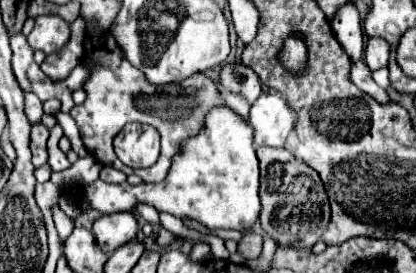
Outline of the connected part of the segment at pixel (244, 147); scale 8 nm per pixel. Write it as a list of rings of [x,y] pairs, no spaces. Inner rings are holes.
[[[218,107],[208,113],[208,119],[204,123],[204,129],[188,139],[182,145],[182,151],[174,157],[170,173],[160,183],[142,183],[142,185],[130,185],[130,183],[106,183],[102,179],[96,179],[94,183],[84,187],[84,195],[88,195],[88,201],[92,203],[92,209],[100,213],[122,213],[122,211],[134,211],[140,203],[146,203],[154,207],[158,213],[170,213],[178,219],[198,221],[200,225],[208,229],[236,229],[246,231],[252,229],[252,225],[260,217],[260,175],[258,175],[258,157],[252,147],[252,127],[238,117],[230,107]]]

